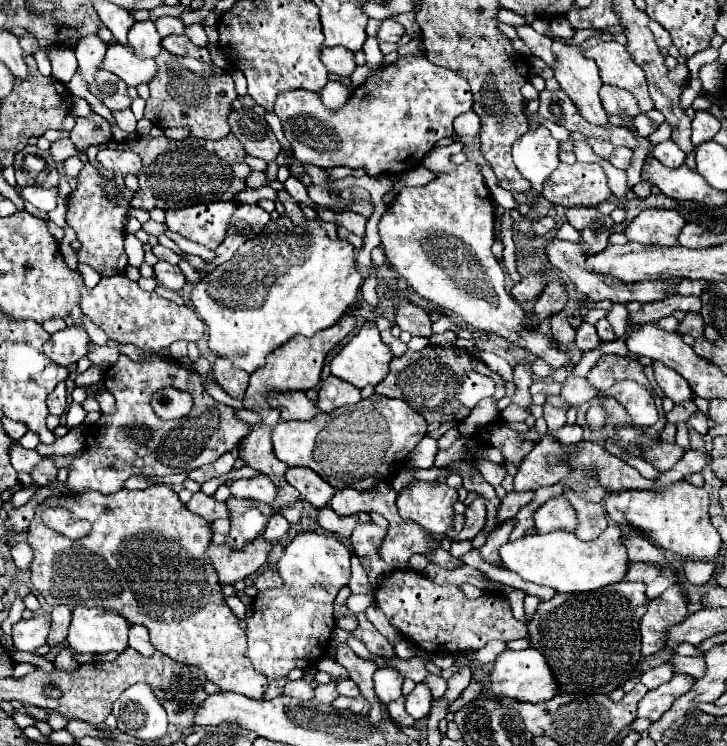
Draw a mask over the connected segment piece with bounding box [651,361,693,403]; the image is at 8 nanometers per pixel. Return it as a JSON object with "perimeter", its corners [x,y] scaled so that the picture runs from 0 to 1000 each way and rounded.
{"perimeter":[[[898,484],[898,497],[901,497],[901,511],[912,521],[912,527],[926,535],[928,540],[939,540],[953,532],[950,519],[945,519],[945,511],[926,495],[915,492],[909,484]]]}

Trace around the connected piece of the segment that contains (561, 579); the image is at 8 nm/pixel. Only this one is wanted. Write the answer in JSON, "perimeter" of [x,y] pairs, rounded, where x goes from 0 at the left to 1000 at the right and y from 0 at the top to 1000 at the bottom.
{"perimeter":[[[838,704],[835,712],[816,725],[799,725],[783,712],[758,712],[750,717],[725,717],[708,725],[695,728],[686,741],[692,757],[708,768],[714,768],[722,779],[758,787],[769,795],[799,795],[818,792],[824,787],[851,782],[860,776],[865,763],[865,747],[860,733],[851,725],[854,709],[849,704]]]}

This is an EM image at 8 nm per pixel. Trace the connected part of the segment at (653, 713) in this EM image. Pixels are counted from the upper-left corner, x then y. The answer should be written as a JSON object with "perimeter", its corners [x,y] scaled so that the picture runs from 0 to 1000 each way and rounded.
{"perimeter":[[[928,902],[923,913],[890,926],[884,940],[879,940],[876,961],[890,961],[895,966],[906,966],[909,958],[923,950],[923,945],[926,945],[926,940],[931,934],[942,932],[945,926],[950,926],[953,916],[956,916],[956,910],[950,905]]]}

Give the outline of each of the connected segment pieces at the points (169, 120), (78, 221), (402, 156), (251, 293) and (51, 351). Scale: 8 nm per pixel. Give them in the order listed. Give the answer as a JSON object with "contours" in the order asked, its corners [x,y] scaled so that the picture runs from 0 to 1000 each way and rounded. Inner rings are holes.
{"contours":[[[[221,68],[213,76],[213,84],[216,101],[202,111],[208,130],[199,141],[199,160],[221,173],[257,170],[265,184],[276,186],[298,189],[312,184],[312,154],[318,149],[318,135],[326,133],[318,101],[293,84],[274,84],[263,76],[241,76],[232,68]]],[[[117,218],[106,243],[106,253],[92,264],[92,302],[103,307],[106,320],[111,323],[111,334],[106,339],[109,353],[117,353],[128,358],[139,371],[155,371],[155,369],[172,369],[175,361],[175,342],[169,336],[169,320],[172,320],[172,296],[175,296],[175,272],[150,272],[139,261],[139,232]]],[[[563,74],[549,76],[538,87],[524,87],[521,92],[516,92],[499,114],[486,119],[480,135],[464,149],[450,146],[442,135],[442,127],[422,119],[389,122],[381,130],[376,149],[387,160],[392,184],[414,218],[431,218],[442,227],[480,224],[464,218],[486,218],[483,227],[502,227],[502,232],[513,237],[513,235],[549,235],[554,229],[576,224],[582,210],[598,197],[604,186],[623,181],[626,157],[645,149],[648,141],[651,141],[648,119],[637,103],[631,103],[626,95],[620,98],[620,92],[590,84],[585,74]]],[[[387,288],[384,294],[370,296],[367,304],[356,315],[351,315],[348,320],[343,320],[337,328],[331,328],[320,347],[315,347],[312,353],[296,358],[285,371],[279,371],[271,382],[265,382],[263,406],[265,406],[274,428],[285,436],[285,444],[287,444],[287,468],[296,476],[301,476],[301,479],[315,479],[320,484],[320,492],[334,495],[340,500],[348,500],[351,495],[359,495],[362,487],[365,487],[365,481],[367,481],[367,476],[376,473],[381,465],[387,465],[395,454],[400,454],[403,449],[433,449],[436,444],[461,436],[472,425],[472,420],[491,406],[491,395],[494,395],[499,371],[497,371],[497,366],[491,363],[491,355],[488,355],[488,331],[480,323],[475,323],[475,320],[466,320],[466,318],[464,320],[453,320],[450,312],[442,312],[442,310],[439,312],[431,312],[431,304],[442,307],[439,296],[422,296],[420,304],[414,304],[414,302],[403,302],[398,291]]],[[[89,438],[67,452],[67,457],[59,462],[62,476],[67,476],[70,484],[78,489],[95,492],[98,487],[106,487],[111,479],[120,476],[122,449],[114,438]]]]}

